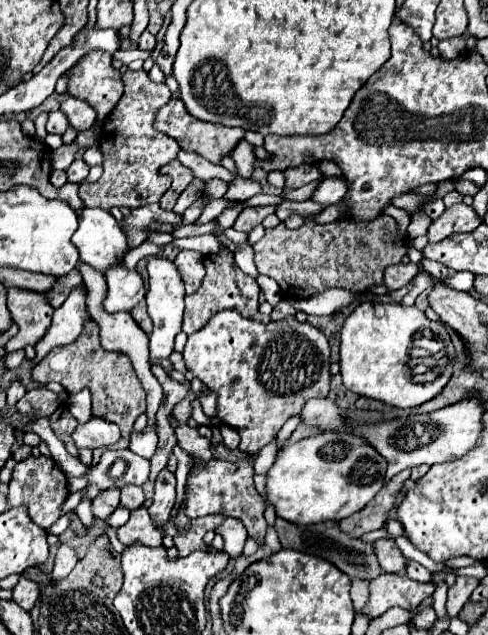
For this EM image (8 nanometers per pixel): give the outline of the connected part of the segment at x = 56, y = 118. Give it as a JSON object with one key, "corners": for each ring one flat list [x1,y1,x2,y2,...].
{"corners":[[53,111,53,113,49,113,49,119,47,119,47,133,63,135,65,129,67,129,65,115,61,115,61,111]]}

